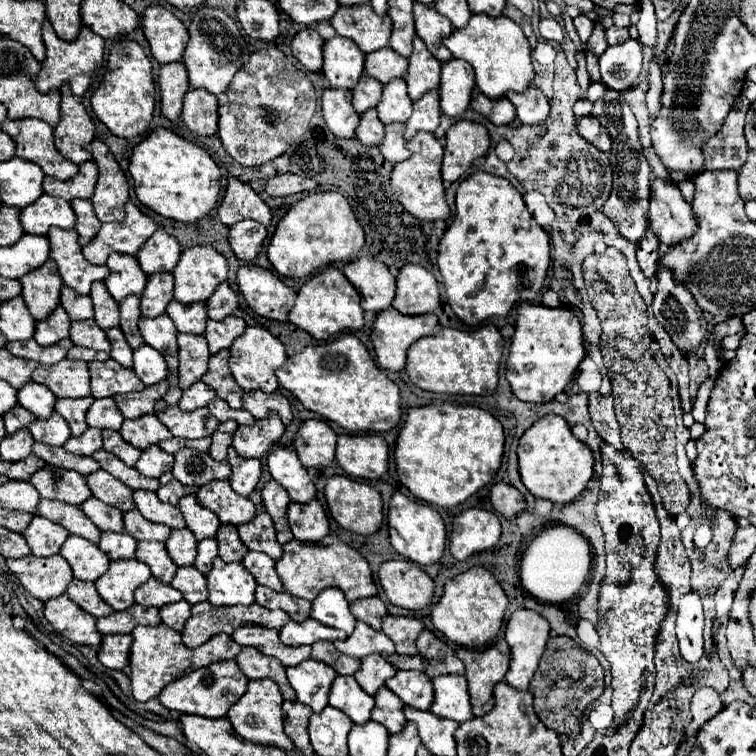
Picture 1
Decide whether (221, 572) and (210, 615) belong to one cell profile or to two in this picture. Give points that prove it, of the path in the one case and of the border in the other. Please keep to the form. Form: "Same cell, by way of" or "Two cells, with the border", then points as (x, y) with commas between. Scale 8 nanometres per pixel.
Two cells, with the border (208, 601), (211, 604), (214, 604), (215, 606), (234, 606), (237, 604), (243, 606), (250, 606), (251, 604), (254, 604), (256, 601)

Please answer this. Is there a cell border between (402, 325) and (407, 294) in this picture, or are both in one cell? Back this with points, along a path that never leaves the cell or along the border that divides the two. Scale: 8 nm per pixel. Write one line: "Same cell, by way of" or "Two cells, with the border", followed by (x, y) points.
Two cells, with the border (392, 307), (395, 310), (397, 310), (397, 312), (400, 312), (402, 315), (407, 316), (422, 316), (425, 314), (434, 313)

